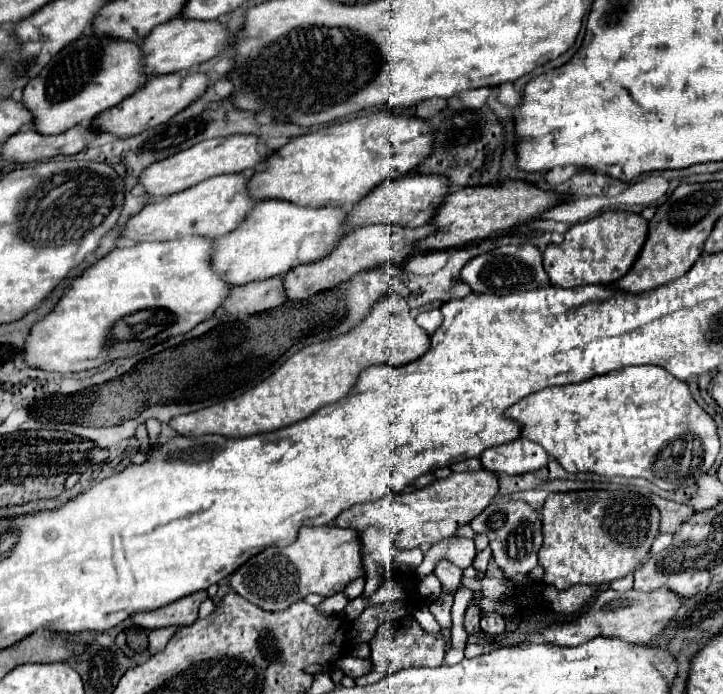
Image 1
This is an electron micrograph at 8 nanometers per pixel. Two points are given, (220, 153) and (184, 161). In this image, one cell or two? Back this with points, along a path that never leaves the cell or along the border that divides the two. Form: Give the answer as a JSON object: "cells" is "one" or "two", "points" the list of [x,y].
{"cells":"one","points":[[201,158]]}

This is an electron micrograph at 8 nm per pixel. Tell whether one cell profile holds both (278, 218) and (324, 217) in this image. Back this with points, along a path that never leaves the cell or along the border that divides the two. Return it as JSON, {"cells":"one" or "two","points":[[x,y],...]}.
{"cells":"one","points":[[278,216]]}

